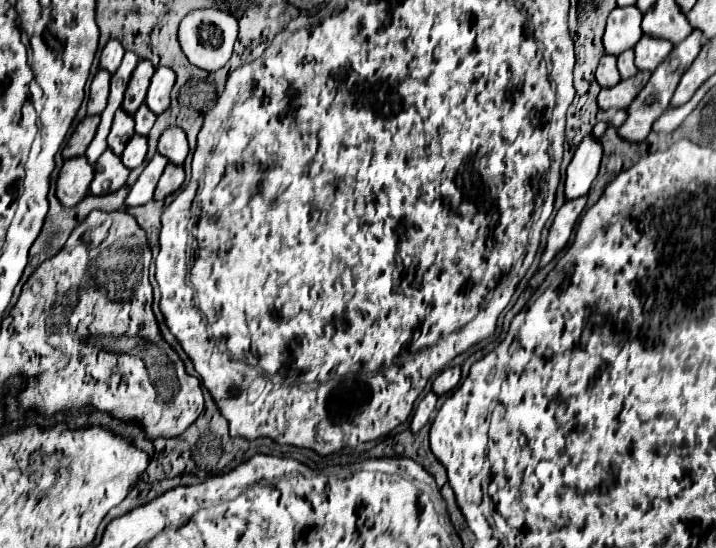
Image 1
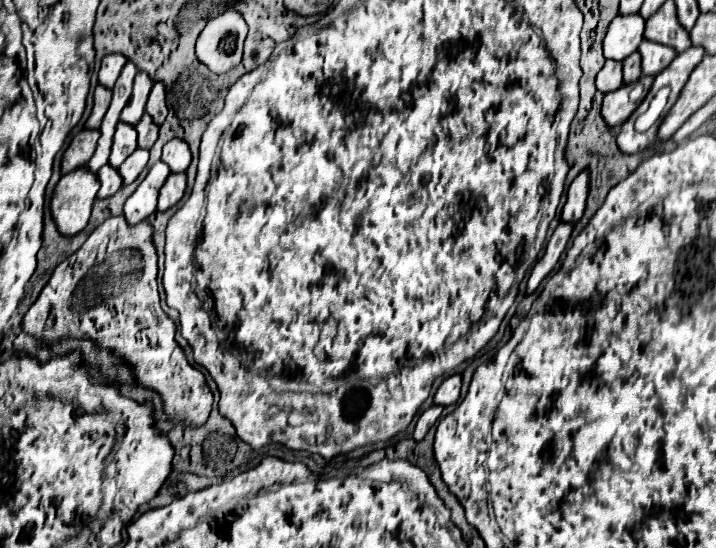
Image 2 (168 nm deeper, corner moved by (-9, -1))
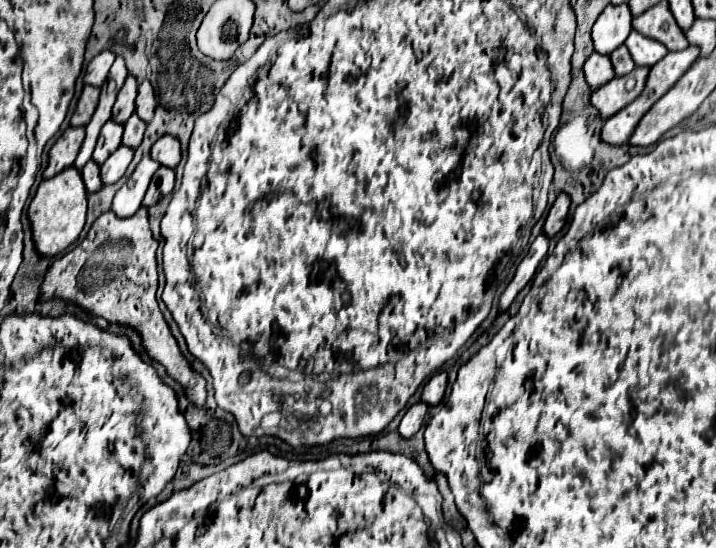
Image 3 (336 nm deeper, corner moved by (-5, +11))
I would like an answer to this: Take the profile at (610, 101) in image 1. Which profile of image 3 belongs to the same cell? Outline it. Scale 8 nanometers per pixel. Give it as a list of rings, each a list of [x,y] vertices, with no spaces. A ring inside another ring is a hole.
[[[648,66],[634,68],[634,72],[620,78],[612,78],[608,84],[592,92],[592,106],[598,108],[602,120],[608,120],[610,116],[614,116],[640,96],[648,70],[650,70]]]

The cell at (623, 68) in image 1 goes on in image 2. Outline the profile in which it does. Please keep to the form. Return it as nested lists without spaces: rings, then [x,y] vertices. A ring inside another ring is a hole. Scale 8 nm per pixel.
[[[638,52],[630,54],[630,56],[622,62],[622,72],[624,72],[624,84],[636,82],[636,80],[642,76],[642,70],[640,70],[640,54],[638,54]]]

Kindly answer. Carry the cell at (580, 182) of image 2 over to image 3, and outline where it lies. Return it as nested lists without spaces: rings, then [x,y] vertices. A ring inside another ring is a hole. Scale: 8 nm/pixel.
[[[560,192],[558,198],[556,198],[556,202],[552,204],[552,208],[548,212],[548,218],[546,218],[546,224],[544,224],[544,234],[548,234],[552,238],[554,234],[558,234],[562,230],[562,226],[566,224],[568,208],[570,208],[568,194],[566,192]]]

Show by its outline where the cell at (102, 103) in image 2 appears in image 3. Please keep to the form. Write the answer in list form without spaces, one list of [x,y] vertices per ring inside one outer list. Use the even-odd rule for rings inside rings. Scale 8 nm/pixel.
[[[84,86],[82,90],[82,96],[78,100],[78,108],[72,116],[72,126],[86,126],[96,110],[96,104],[98,104],[98,96],[100,96],[100,88],[96,86]]]

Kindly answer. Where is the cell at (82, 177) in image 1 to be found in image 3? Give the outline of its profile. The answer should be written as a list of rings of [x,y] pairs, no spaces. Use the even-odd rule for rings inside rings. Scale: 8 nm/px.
[[[76,166],[66,168],[64,172],[56,174],[50,180],[42,180],[28,208],[34,244],[42,256],[56,256],[64,252],[64,248],[68,248],[80,236],[86,222],[86,196],[88,192],[84,188],[84,180]]]

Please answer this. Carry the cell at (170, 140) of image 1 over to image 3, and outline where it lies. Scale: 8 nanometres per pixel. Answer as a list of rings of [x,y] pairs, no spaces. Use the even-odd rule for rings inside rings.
[[[164,134],[160,136],[154,146],[152,146],[152,152],[150,156],[160,162],[162,166],[168,166],[168,168],[176,168],[180,164],[180,140],[170,136],[170,134]]]

